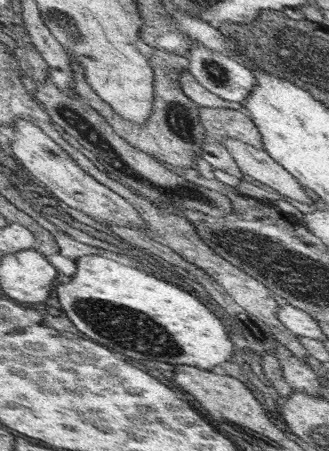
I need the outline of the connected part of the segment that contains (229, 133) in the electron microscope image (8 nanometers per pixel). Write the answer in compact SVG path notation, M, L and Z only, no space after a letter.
M197 107L200 122L208 134L219 137L232 137L251 144L258 149L264 149L262 135L252 119L242 110L230 108L202 108Z

